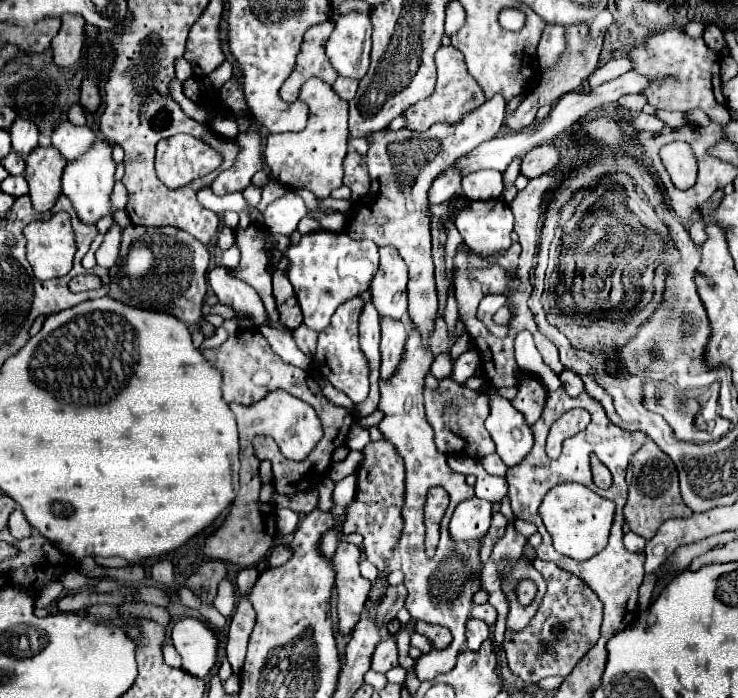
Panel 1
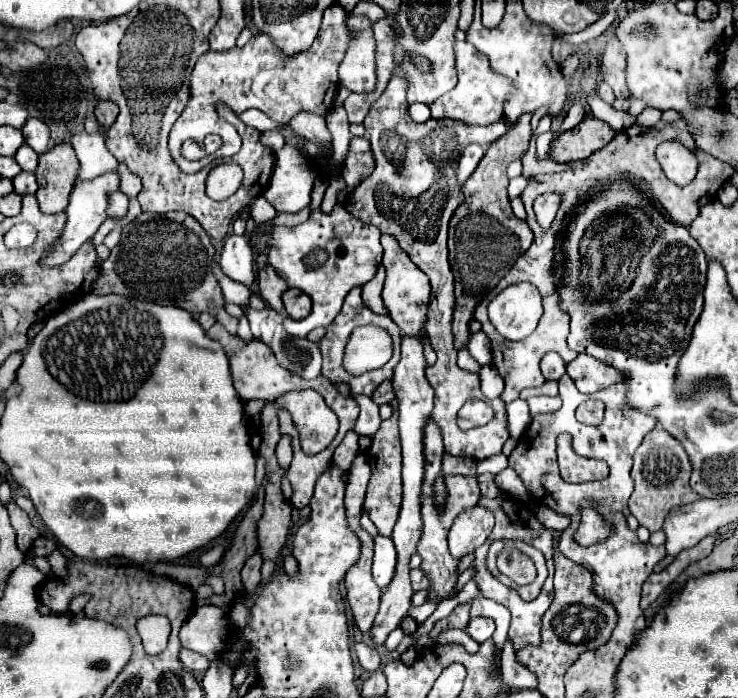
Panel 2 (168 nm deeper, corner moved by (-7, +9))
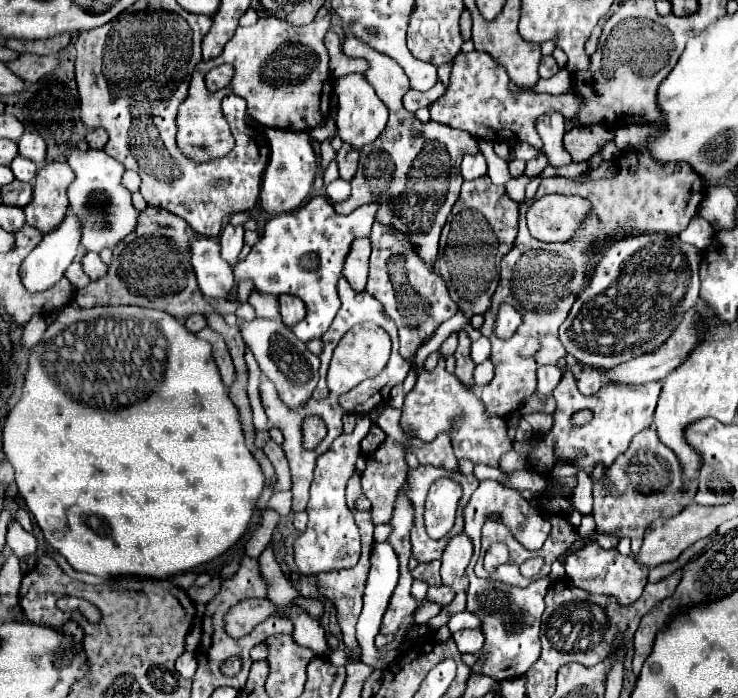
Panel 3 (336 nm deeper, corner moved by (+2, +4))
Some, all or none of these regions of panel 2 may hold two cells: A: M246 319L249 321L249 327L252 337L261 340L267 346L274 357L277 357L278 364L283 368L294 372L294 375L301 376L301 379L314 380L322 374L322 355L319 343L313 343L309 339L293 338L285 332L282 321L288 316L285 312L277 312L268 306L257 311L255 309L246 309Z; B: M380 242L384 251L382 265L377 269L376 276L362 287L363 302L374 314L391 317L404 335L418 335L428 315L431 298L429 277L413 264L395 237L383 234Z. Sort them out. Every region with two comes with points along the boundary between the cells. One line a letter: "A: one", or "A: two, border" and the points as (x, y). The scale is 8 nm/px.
A: one
B: two, border (382, 264), (385, 276), (381, 288), (381, 298), (388, 314)

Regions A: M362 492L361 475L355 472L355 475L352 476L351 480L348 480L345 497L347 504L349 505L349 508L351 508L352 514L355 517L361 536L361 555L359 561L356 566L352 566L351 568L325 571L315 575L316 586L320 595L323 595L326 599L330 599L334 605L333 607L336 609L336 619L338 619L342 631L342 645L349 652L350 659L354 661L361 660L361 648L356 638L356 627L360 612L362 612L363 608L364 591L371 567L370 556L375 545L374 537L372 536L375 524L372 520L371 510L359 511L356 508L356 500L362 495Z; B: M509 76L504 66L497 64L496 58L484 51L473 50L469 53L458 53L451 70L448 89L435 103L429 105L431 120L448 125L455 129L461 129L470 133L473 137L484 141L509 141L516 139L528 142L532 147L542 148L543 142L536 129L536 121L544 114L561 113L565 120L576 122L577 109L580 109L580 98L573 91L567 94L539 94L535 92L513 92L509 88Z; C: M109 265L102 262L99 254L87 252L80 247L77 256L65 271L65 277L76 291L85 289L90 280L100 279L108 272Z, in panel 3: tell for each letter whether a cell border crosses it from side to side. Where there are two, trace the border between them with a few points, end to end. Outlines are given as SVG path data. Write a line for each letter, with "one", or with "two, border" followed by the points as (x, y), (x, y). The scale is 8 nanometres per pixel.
A: one
B: one
C: two, border (87, 252), (81, 257), (80, 265), (82, 271), (90, 279)

